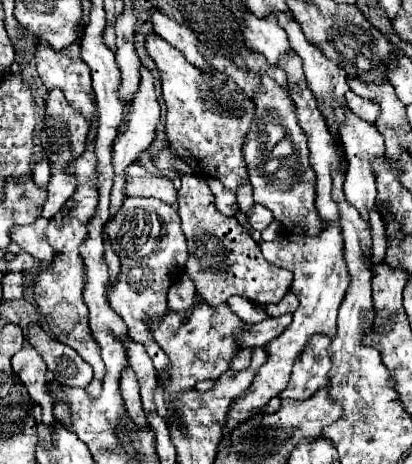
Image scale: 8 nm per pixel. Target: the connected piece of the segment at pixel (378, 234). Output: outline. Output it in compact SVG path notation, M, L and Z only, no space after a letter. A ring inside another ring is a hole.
M378 209L370 211L370 229L372 229L372 263L380 263L386 255L386 227Z

